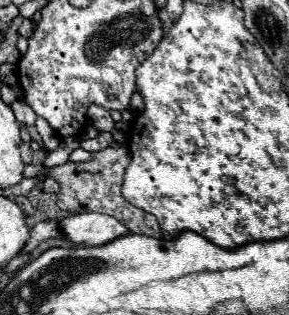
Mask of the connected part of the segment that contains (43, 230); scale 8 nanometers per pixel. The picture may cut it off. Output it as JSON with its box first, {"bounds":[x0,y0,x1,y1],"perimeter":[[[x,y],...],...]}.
{"bounds":[20,220,60,254],"perimeter":[[[50,220],[50,222],[38,222],[32,230],[30,230],[30,240],[26,242],[26,246],[20,250],[20,254],[30,254],[42,240],[48,238],[58,238],[60,230],[58,230],[58,222]]]}

